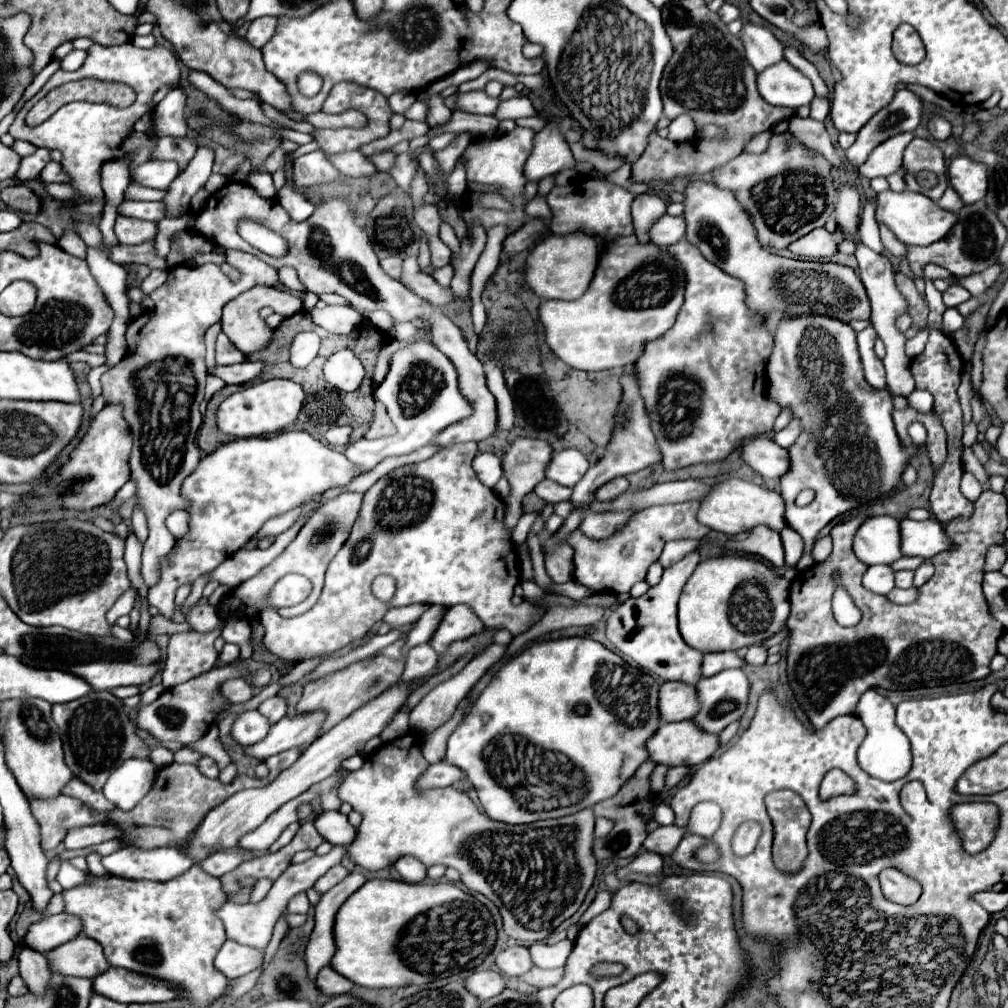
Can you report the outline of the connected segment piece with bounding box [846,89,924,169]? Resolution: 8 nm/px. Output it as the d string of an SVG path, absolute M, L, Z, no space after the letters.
M900 89L894 95L892 103L884 107L880 113L876 113L868 121L868 125L864 125L858 131L856 143L850 149L846 149L848 163L858 169L868 159L870 151L876 145L880 145L882 141L890 139L896 133L914 131L922 121L922 113L924 113L922 99L908 89Z

